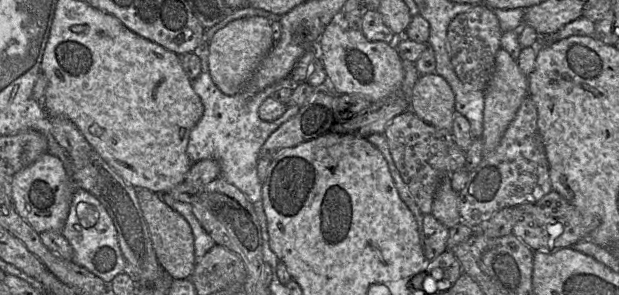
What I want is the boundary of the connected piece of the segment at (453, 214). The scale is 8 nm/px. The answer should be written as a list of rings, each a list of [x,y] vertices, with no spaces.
[[[445,177],[436,191],[432,215],[448,229],[457,226],[462,222],[458,209],[459,193],[451,186],[451,177]]]

